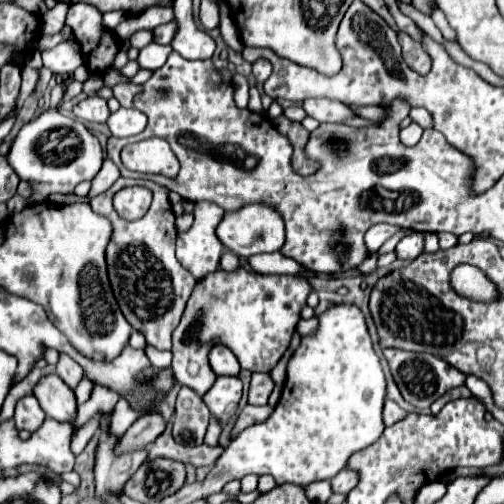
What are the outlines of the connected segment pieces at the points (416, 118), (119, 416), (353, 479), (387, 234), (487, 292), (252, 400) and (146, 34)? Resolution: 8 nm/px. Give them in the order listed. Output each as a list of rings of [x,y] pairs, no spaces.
[[[413,108],[411,112],[409,112],[409,116],[411,116],[411,120],[415,122],[415,124],[419,124],[421,128],[431,128],[433,124],[431,124],[431,114],[425,110],[425,108]]]
[[[120,398],[112,415],[110,433],[115,436],[122,436],[133,422],[135,422],[141,414],[148,412],[152,406],[153,402],[151,401],[148,405],[145,405],[139,411],[136,411],[131,408],[126,399]]]
[[[345,468],[331,480],[331,488],[335,494],[347,494],[355,484],[357,484],[357,474]]]
[[[375,224],[375,226],[371,226],[371,228],[367,230],[367,234],[365,234],[367,248],[371,248],[373,252],[377,252],[379,246],[381,246],[383,242],[387,242],[391,236],[395,236],[397,232],[409,234],[411,230],[403,230],[401,226],[391,226],[391,224]]]
[[[471,264],[455,266],[455,270],[451,272],[451,288],[471,302],[491,304],[501,298],[501,290],[497,290],[499,286],[495,286],[495,282],[491,282],[491,278],[483,274],[483,270]]]
[[[255,372],[251,380],[251,388],[249,388],[249,404],[267,404],[273,392],[273,386],[275,384],[271,382],[271,374]]]
[[[139,30],[139,32],[135,32],[131,38],[129,38],[129,42],[131,42],[131,46],[135,46],[135,48],[145,48],[147,44],[151,44],[153,42],[153,30]]]

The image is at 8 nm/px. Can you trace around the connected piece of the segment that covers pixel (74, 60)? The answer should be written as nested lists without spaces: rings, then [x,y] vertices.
[[[65,40],[65,42],[57,44],[53,50],[43,52],[41,56],[43,56],[43,62],[45,64],[49,62],[51,72],[65,74],[65,76],[71,76],[75,72],[75,68],[83,64],[81,54],[77,52],[75,42],[71,42],[71,40]]]

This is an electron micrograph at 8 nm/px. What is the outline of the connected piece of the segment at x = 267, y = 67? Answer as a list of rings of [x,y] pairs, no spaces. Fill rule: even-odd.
[[[265,58],[255,60],[255,62],[251,64],[251,68],[253,68],[253,76],[255,76],[259,82],[265,82],[265,80],[269,78],[269,74],[271,74],[271,62],[267,62]]]

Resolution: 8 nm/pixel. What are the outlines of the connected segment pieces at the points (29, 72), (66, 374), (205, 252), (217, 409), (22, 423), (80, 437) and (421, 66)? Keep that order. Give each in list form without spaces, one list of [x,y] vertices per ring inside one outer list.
[[[25,66],[21,74],[23,74],[23,84],[21,84],[21,90],[19,90],[19,98],[17,98],[17,106],[15,106],[15,110],[19,110],[19,108],[23,106],[23,102],[29,98],[29,94],[35,90],[37,80],[39,80],[39,68]]]
[[[59,354],[59,362],[57,362],[57,376],[69,386],[75,388],[79,384],[79,380],[83,378],[83,368],[67,354]]]
[[[195,202],[195,222],[191,230],[177,236],[177,258],[197,278],[219,268],[223,244],[215,228],[223,220],[223,210],[213,202]]]
[[[219,376],[217,382],[209,388],[209,392],[203,396],[203,402],[207,404],[213,418],[217,418],[219,424],[227,424],[229,418],[237,412],[241,400],[241,380],[235,376]]]
[[[25,396],[17,402],[15,406],[15,428],[17,430],[29,430],[35,432],[43,422],[45,422],[45,414],[37,402],[35,396]]]
[[[101,414],[95,415],[89,422],[83,425],[73,436],[71,441],[71,451],[77,456],[79,455],[93,437],[100,426]]]
[[[399,32],[399,42],[403,46],[403,58],[409,64],[409,68],[413,68],[419,74],[427,74],[431,70],[431,56],[425,52],[425,48],[405,32]]]

